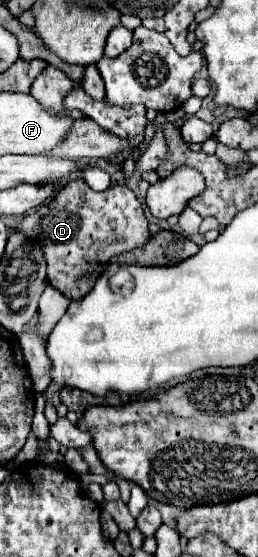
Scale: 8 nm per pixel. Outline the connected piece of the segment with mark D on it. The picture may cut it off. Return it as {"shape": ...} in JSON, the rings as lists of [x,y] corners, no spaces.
{"shape":[[[84,180],[68,182],[54,200],[22,218],[16,230],[42,246],[48,258],[48,282],[70,300],[82,300],[114,256],[140,248],[150,240],[142,204],[128,186],[94,192]]]}

